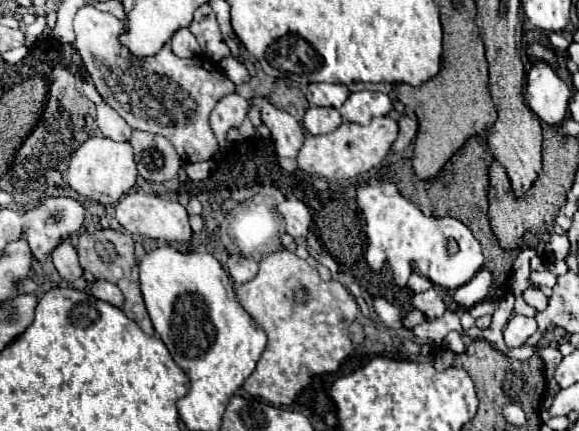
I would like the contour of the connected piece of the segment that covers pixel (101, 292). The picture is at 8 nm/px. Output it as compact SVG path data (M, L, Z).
M96 280L96 282L90 284L90 292L92 292L98 300L104 300L104 302L116 306L116 308L122 308L122 304L124 304L124 294L122 294L122 290L120 290L116 284L112 284L112 282Z

